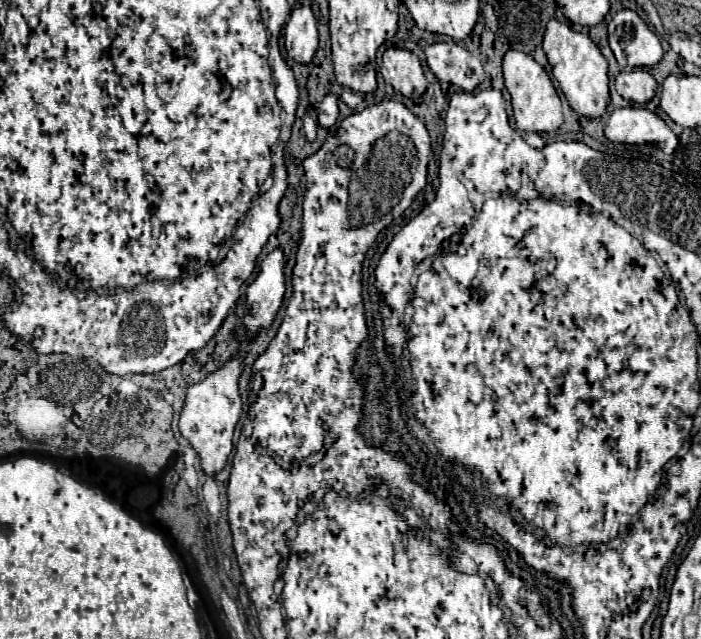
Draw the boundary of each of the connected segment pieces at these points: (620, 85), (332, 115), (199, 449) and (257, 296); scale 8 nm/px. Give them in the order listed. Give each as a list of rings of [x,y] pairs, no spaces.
[[[633,70],[633,72],[621,72],[615,78],[615,88],[617,92],[631,102],[645,104],[655,96],[657,82],[647,70]]]
[[[327,94],[319,104],[319,126],[331,128],[339,116],[339,98],[335,94]]]
[[[237,352],[233,358],[229,358],[219,370],[209,374],[199,384],[193,384],[187,388],[185,406],[179,418],[179,430],[183,438],[191,442],[195,452],[201,458],[201,466],[207,474],[217,474],[227,464],[227,458],[233,450],[233,432],[235,424],[241,416],[241,394],[239,394],[239,378],[243,372],[245,352]]]
[[[275,248],[261,262],[261,272],[255,282],[247,286],[247,302],[251,316],[245,318],[249,332],[257,332],[263,326],[269,326],[281,308],[285,296],[285,274],[287,254],[281,248]]]

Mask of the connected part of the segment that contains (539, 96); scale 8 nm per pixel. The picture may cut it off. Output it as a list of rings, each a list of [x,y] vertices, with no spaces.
[[[509,50],[503,56],[503,74],[505,74],[505,88],[513,98],[513,116],[517,130],[523,132],[555,132],[563,124],[561,114],[561,100],[557,90],[549,78],[549,74],[525,52]]]

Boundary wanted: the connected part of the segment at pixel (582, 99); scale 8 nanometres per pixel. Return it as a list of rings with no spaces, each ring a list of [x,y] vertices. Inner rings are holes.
[[[553,18],[551,22],[547,22],[545,28],[543,50],[569,106],[577,114],[587,118],[603,116],[609,102],[609,76],[607,76],[607,60],[599,52],[597,44],[587,34],[575,32],[567,24],[561,24]]]

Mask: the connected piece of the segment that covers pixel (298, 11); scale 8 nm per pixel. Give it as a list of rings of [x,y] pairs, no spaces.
[[[309,6],[293,8],[293,12],[285,24],[287,54],[301,64],[309,64],[317,50],[317,42],[319,42],[317,22],[315,22],[311,8]]]

